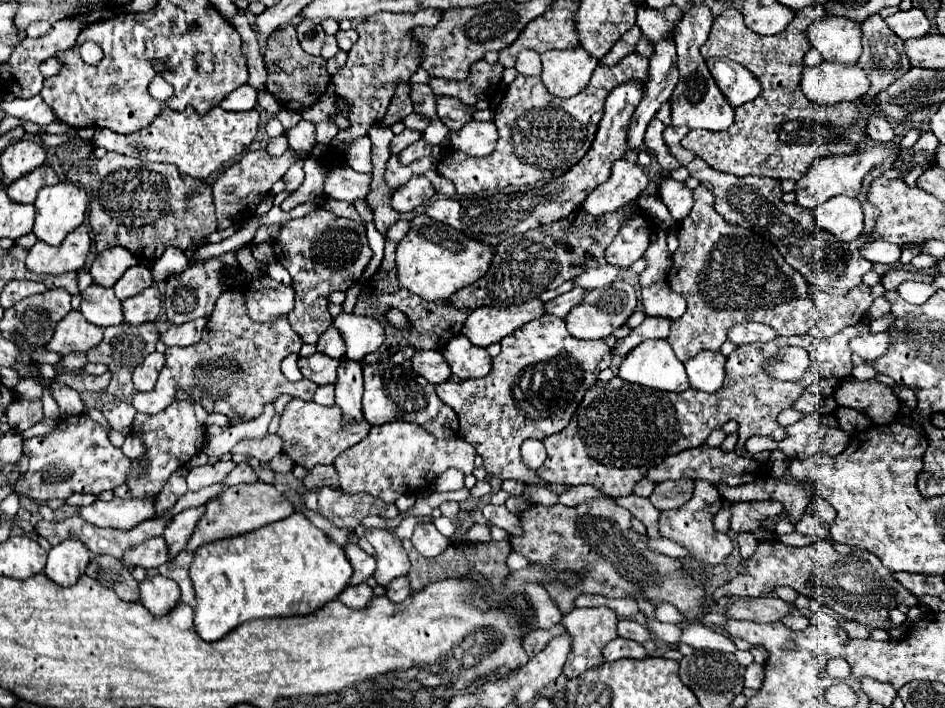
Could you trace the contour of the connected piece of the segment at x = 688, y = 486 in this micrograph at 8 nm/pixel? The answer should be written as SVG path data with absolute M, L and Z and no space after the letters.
M691 478L665 480L665 482L659 482L655 486L649 500L657 510L679 508L679 506L685 506L685 502L691 498L693 488L695 488L695 482Z

